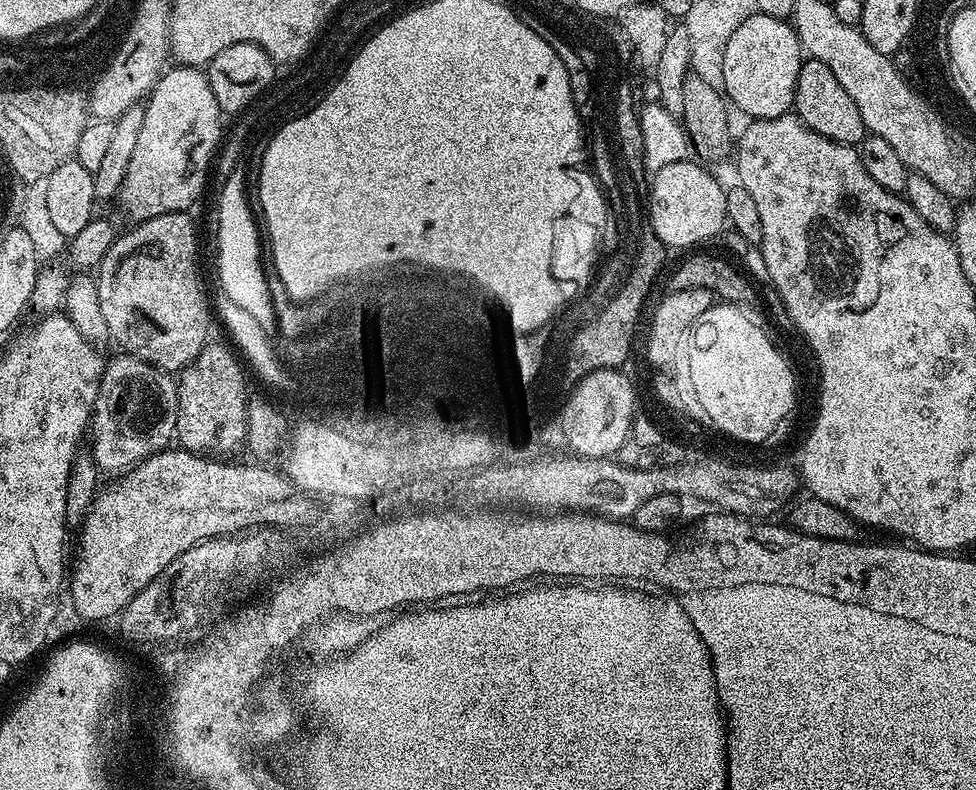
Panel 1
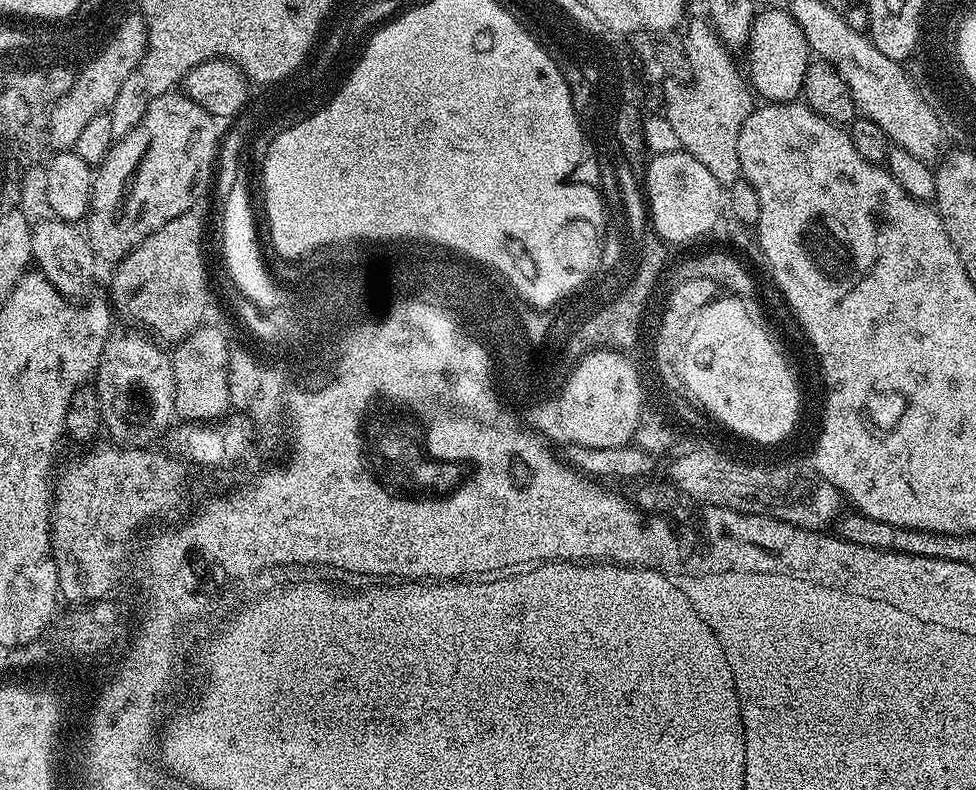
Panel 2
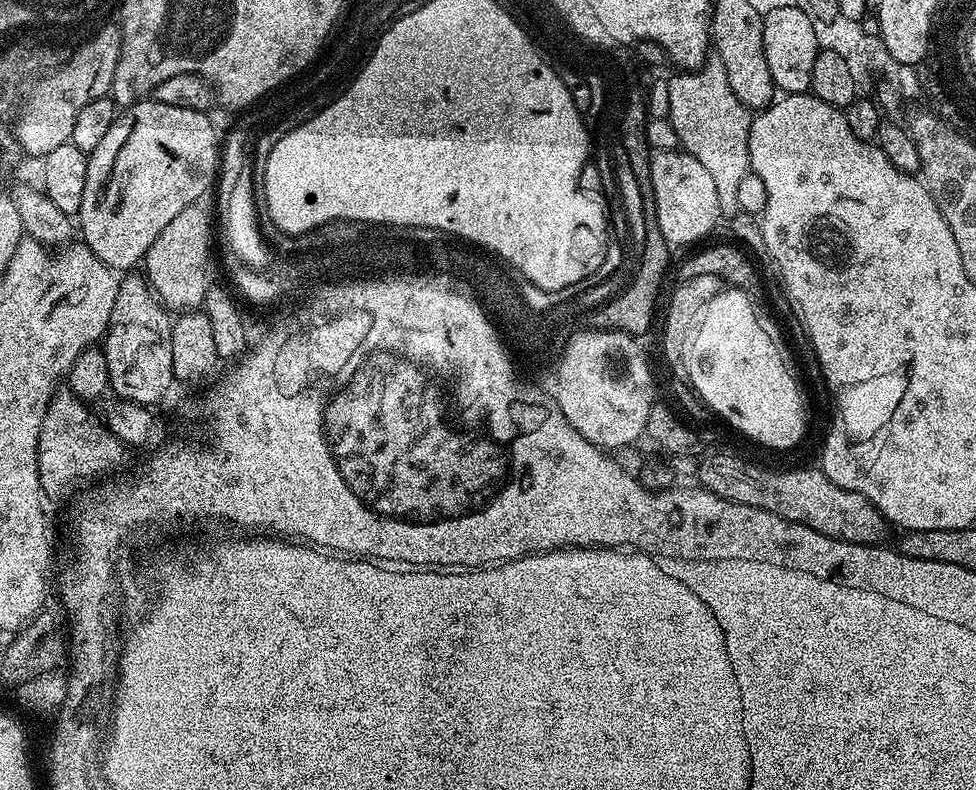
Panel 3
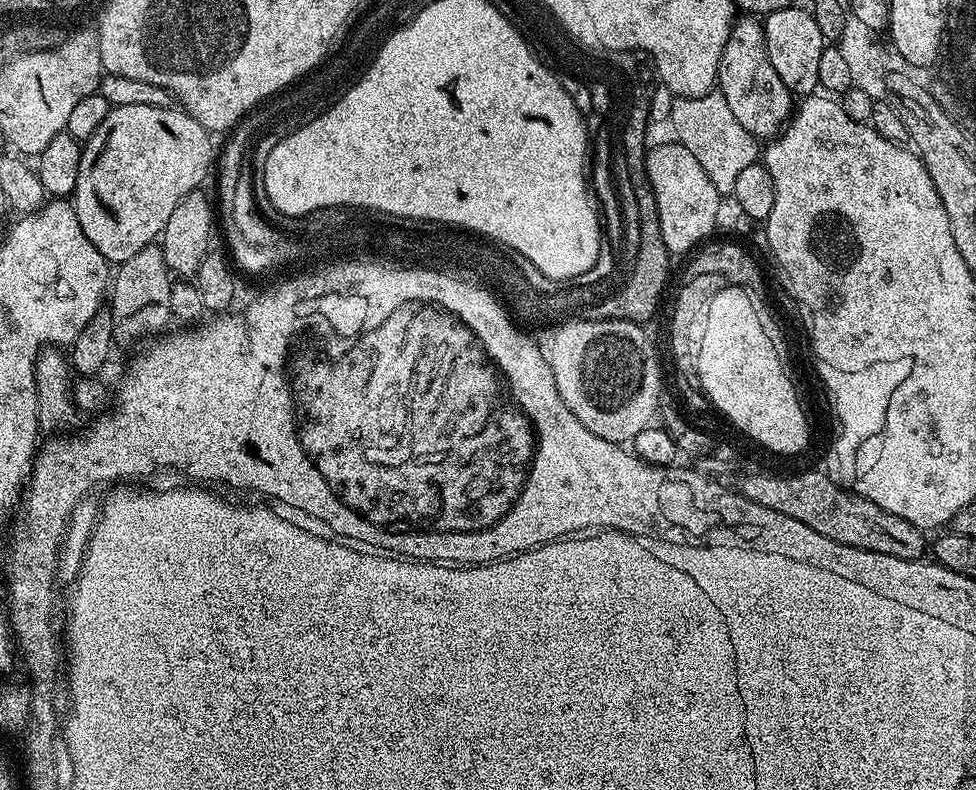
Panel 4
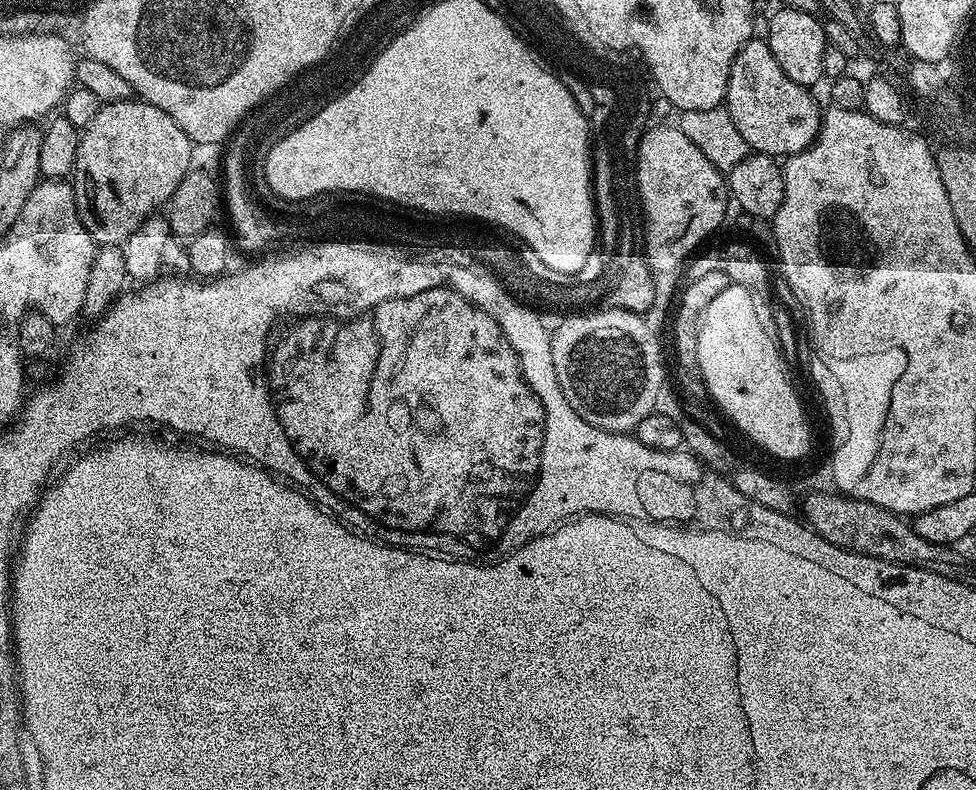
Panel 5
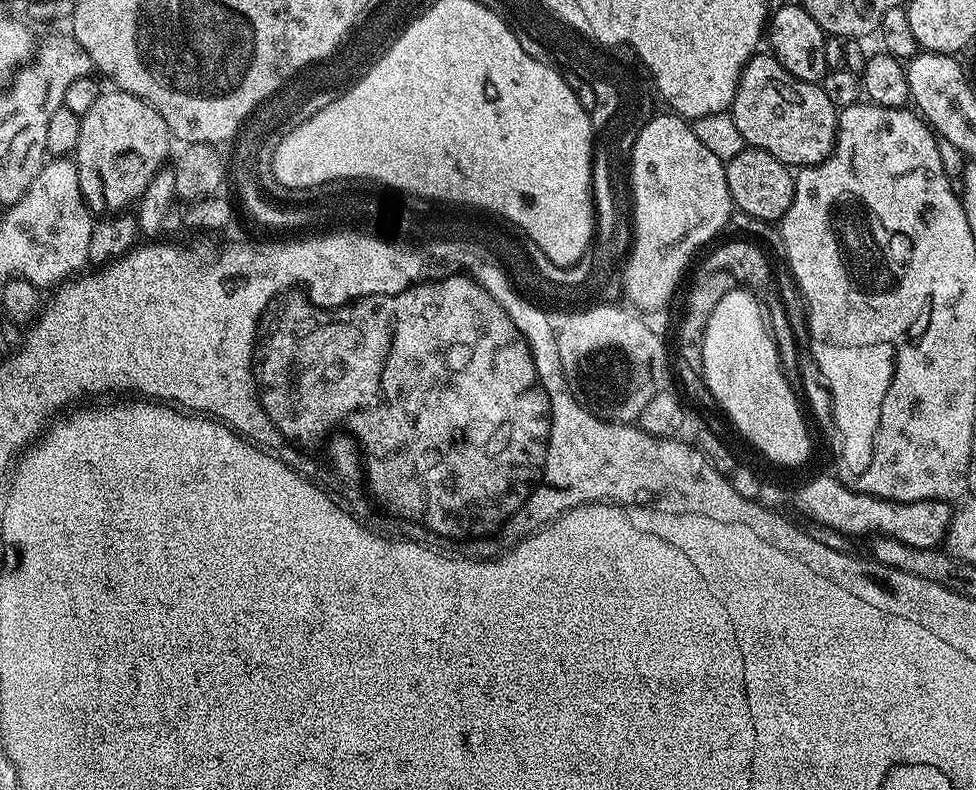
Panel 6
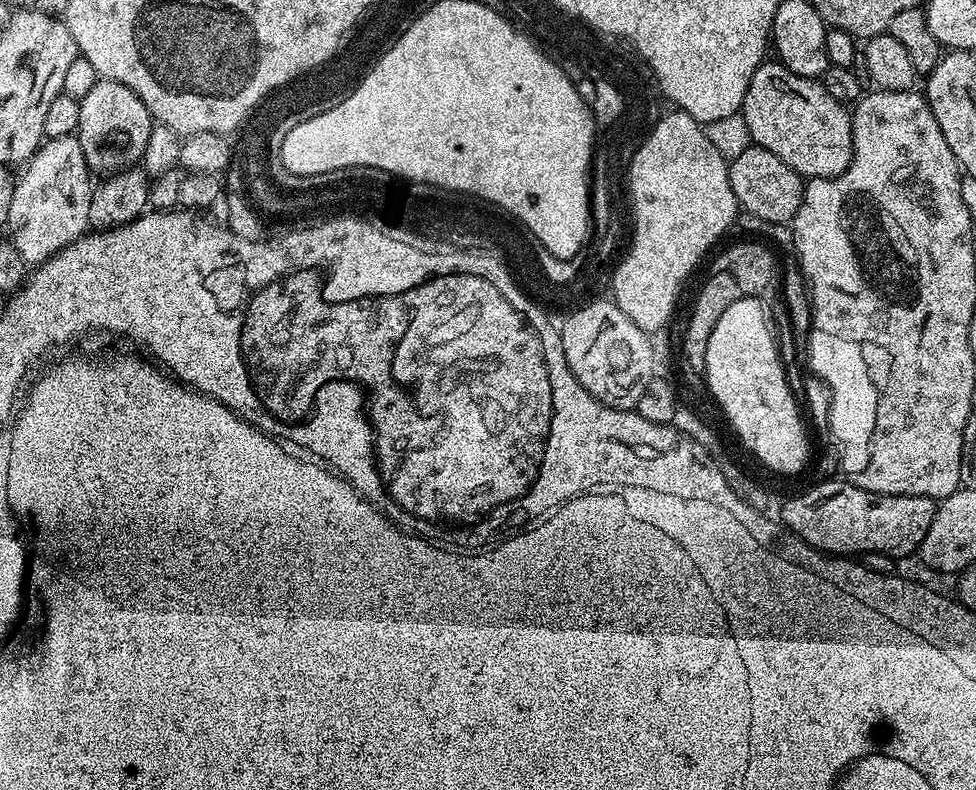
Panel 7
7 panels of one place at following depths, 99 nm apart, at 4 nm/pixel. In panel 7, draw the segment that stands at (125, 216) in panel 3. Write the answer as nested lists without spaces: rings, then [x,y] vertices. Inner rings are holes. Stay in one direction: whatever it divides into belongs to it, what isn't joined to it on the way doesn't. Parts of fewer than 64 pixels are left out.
[[[100,78],[79,102],[75,135],[80,141],[89,169],[93,173],[115,174],[139,165],[146,150],[146,138],[150,138],[154,123],[142,98],[138,98],[138,94],[134,94],[134,90],[122,82]]]

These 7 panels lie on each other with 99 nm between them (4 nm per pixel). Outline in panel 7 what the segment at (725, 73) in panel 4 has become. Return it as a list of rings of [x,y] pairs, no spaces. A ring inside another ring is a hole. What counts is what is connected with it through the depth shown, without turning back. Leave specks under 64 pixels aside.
[[[765,62],[760,65],[758,70],[754,70],[754,78],[750,78],[750,86],[746,90],[742,115],[745,118],[752,144],[755,145],[755,147],[770,150],[770,154],[774,154],[774,158],[782,158],[782,162],[786,162],[786,166],[790,166],[790,170],[794,170],[797,174],[808,180],[821,180],[822,178],[834,180],[836,177],[843,174],[850,166],[850,162],[852,161],[852,112],[849,111],[842,102],[838,102],[838,98],[833,98],[833,96],[826,91],[823,83],[821,83],[819,79],[794,74],[779,62],[773,62],[773,64],[771,64],[771,62]]]

